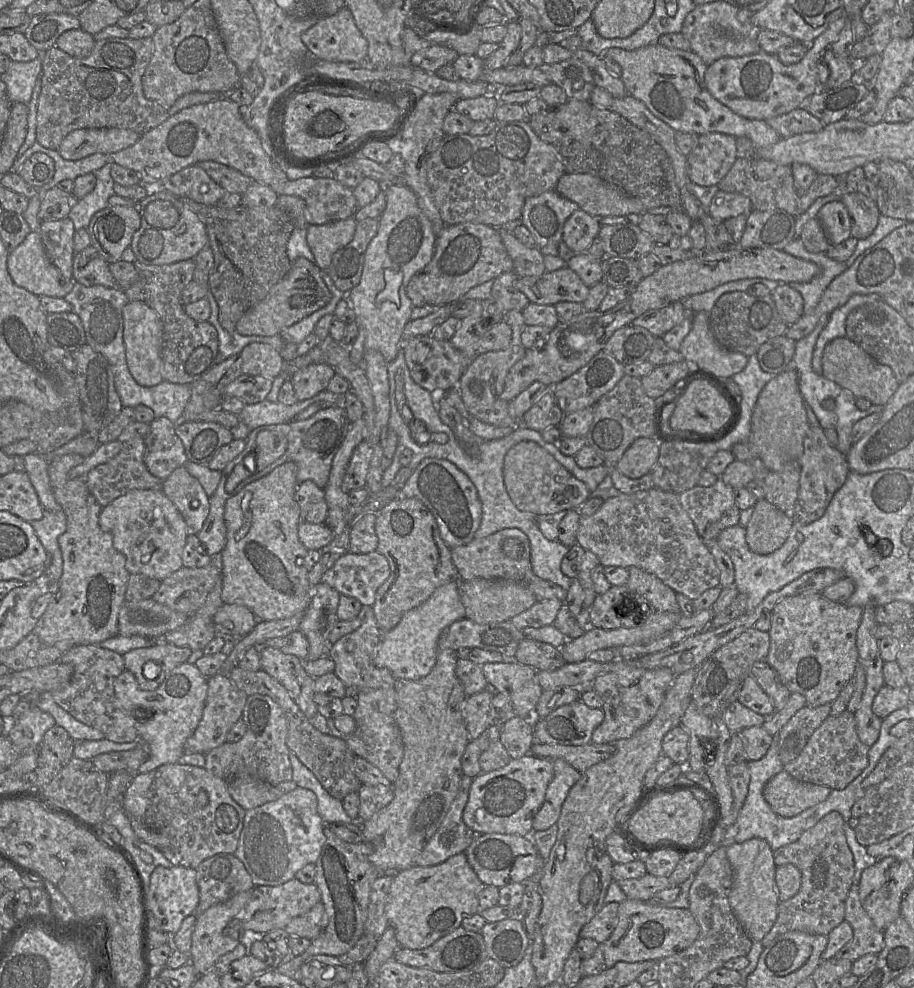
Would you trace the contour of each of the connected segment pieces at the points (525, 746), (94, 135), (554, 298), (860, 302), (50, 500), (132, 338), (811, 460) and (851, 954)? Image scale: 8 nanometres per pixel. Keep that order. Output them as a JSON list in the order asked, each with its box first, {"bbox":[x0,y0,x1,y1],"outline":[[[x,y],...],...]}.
[{"bbox":[499,716,535,760],"outline":[[[515,716],[505,722],[499,740],[513,760],[529,754],[535,742],[533,717]]]},{"bbox":[58,128,141,161],"outline":[[[120,128],[78,129],[63,139],[58,152],[69,161],[97,153],[113,154],[134,145],[141,135]]]},{"bbox":[515,266,589,306],"outline":[[[568,266],[546,271],[538,276],[518,277],[515,286],[530,302],[540,305],[555,306],[559,302],[583,303],[589,294],[589,287]]]},{"bbox":[812,294,882,375],"outline":[[[879,294],[853,295],[849,301],[829,315],[826,326],[821,331],[813,352],[812,367],[815,373],[822,375],[822,356],[826,345],[835,338],[846,337],[846,319],[855,309],[875,301],[882,300]]]},{"bbox":[23,453,62,511],"outline":[[[38,453],[23,456],[24,468],[37,492],[43,508],[54,511],[62,510],[54,497],[53,489],[48,475],[48,460]]]},{"bbox":[123,301,161,387],"outline":[[[129,301],[123,307],[123,341],[129,372],[135,381],[144,387],[161,383],[161,321],[155,310],[142,301]]]},{"bbox":[794,426,850,524],"outline":[[[810,426],[809,437],[804,442],[804,452],[800,458],[800,487],[794,508],[794,523],[810,524],[820,519],[827,510],[834,494],[845,483],[850,473],[847,456],[833,447],[822,426]]]},{"bbox":[835,883,883,962],"outline":[[[854,883],[846,899],[845,921],[852,926],[853,937],[837,952],[835,958],[854,962],[866,954],[878,955],[883,950],[883,932],[875,927],[873,920],[863,908],[859,898],[859,885]]]}]

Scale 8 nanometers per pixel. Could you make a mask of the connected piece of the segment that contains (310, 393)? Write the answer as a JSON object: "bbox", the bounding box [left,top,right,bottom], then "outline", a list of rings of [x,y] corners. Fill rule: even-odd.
{"bbox":[289,363,335,401],"outline":[[[317,363],[294,372],[289,380],[293,385],[297,399],[304,401],[326,390],[329,381],[335,375],[335,370],[330,365]]]}

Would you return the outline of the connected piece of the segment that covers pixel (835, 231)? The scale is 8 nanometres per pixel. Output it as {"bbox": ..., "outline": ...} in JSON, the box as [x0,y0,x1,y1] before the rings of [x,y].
{"bbox":[818,201,851,245],"outline":[[[841,201],[825,204],[818,213],[831,245],[837,245],[851,237],[848,210]]]}

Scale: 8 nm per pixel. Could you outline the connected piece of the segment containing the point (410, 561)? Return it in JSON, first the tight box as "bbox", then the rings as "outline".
{"bbox":[372,497,460,633],"outline":[[[398,497],[376,515],[375,532],[378,538],[376,551],[388,560],[389,578],[376,592],[372,611],[382,633],[391,630],[402,616],[426,602],[440,586],[460,580],[457,568],[452,562],[451,549],[442,540],[436,520],[431,511],[418,499]]]}

